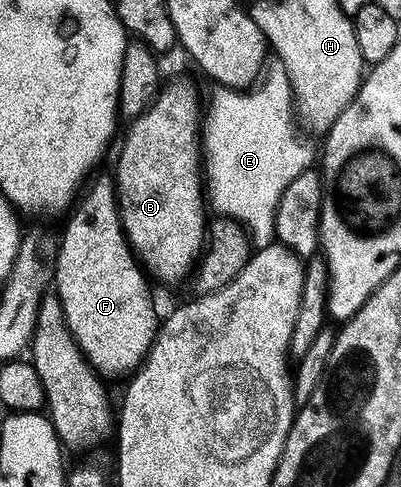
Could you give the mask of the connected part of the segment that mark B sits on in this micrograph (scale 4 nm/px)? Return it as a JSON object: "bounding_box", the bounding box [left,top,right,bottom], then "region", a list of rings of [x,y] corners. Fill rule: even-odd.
{"bounding_box":[113,78,209,282],"region":[[[175,78],[166,86],[167,83],[156,93],[154,102],[143,113],[130,119],[128,126],[131,127],[128,128],[127,135],[123,138],[123,147],[119,150],[119,159],[115,162],[113,181],[115,183],[115,196],[119,205],[119,220],[123,225],[123,234],[126,236],[127,243],[131,246],[136,259],[154,281],[156,278],[159,282],[179,282],[186,274],[188,277],[192,273],[193,267],[201,257],[207,236],[209,214],[205,209],[205,178],[201,173],[201,102],[199,106],[199,90],[187,78]]]}

